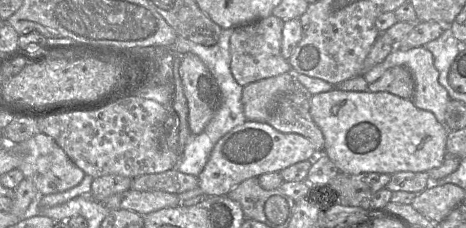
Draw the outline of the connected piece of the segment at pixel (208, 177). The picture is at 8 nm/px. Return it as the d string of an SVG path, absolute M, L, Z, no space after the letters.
M247 120L215 144L204 169L197 177L198 188L206 195L228 195L233 187L248 178L280 172L293 164L309 160L315 152L312 142L300 134L282 133L268 123Z

